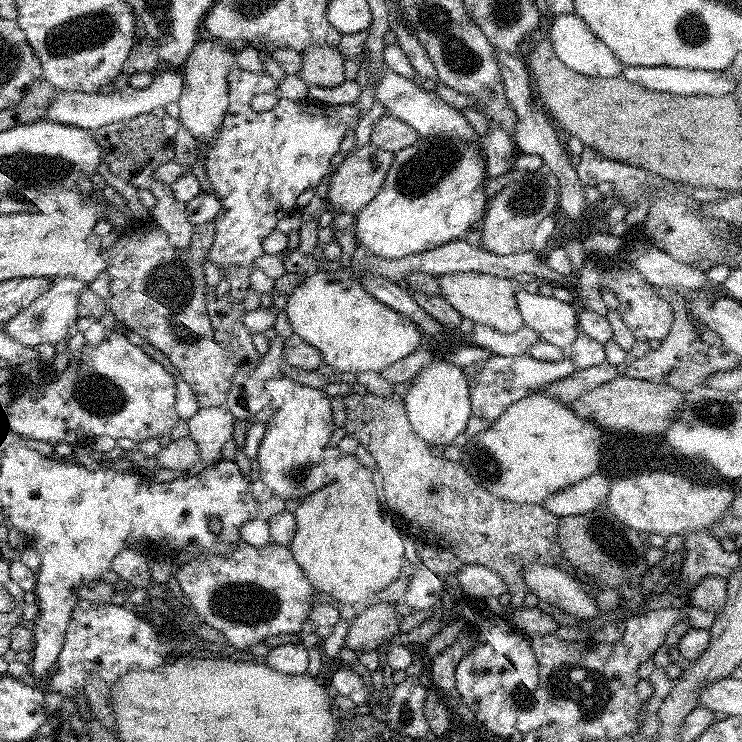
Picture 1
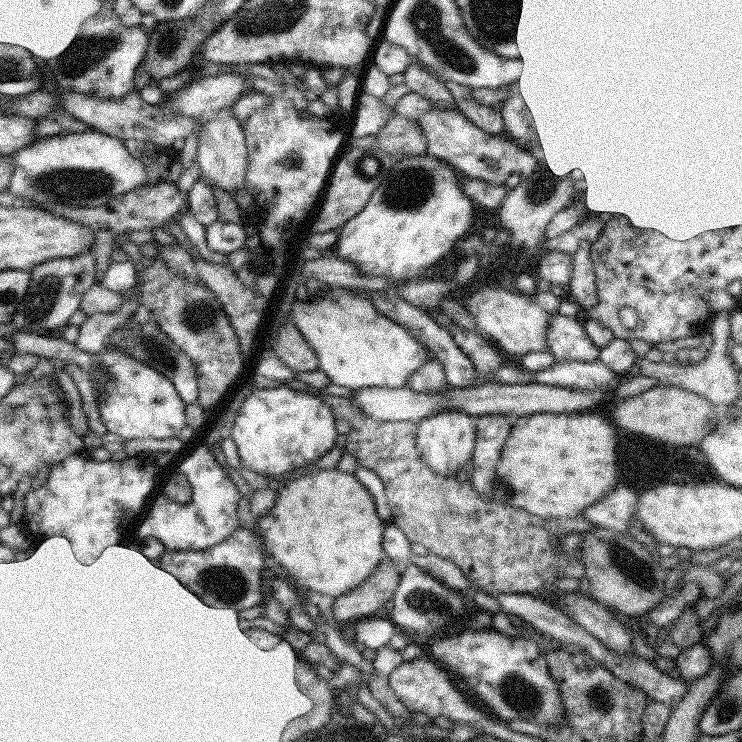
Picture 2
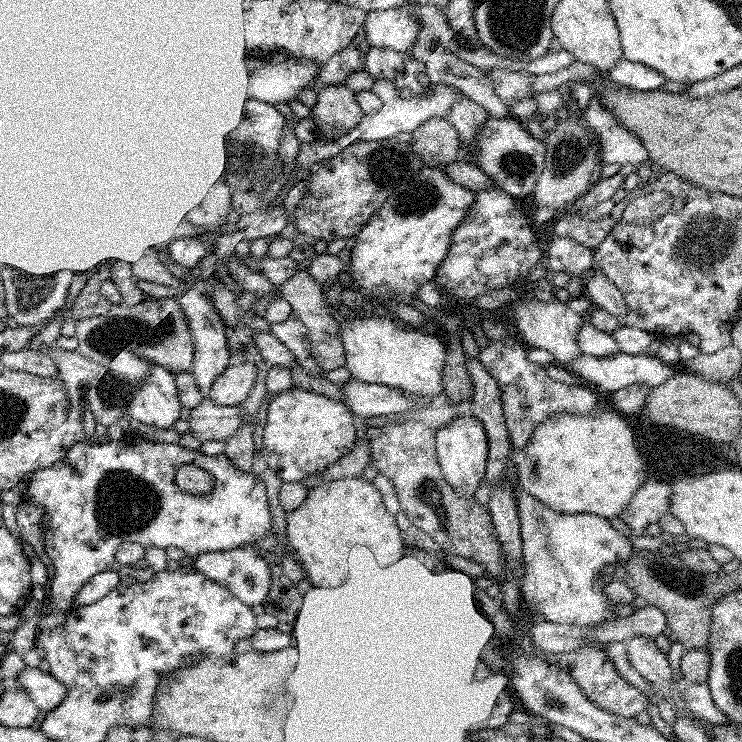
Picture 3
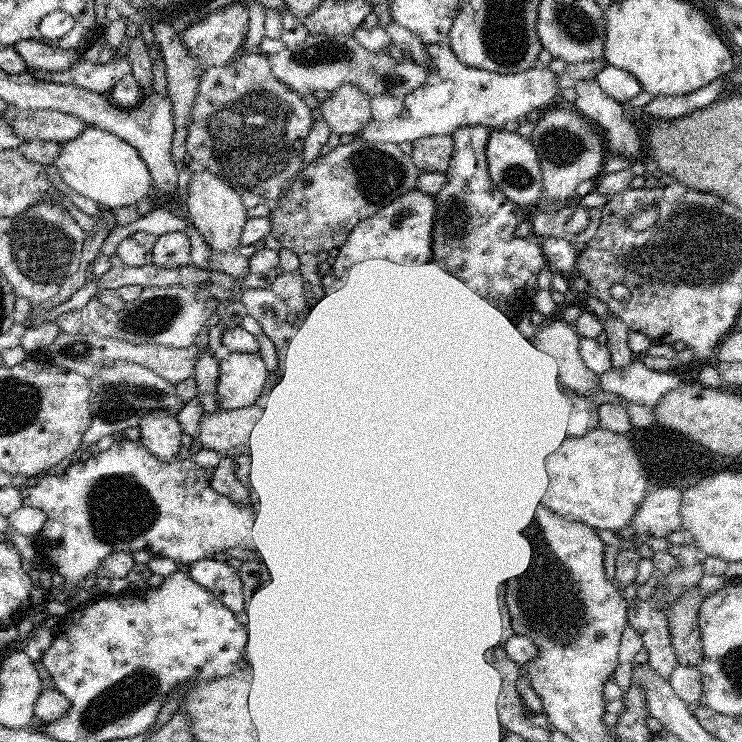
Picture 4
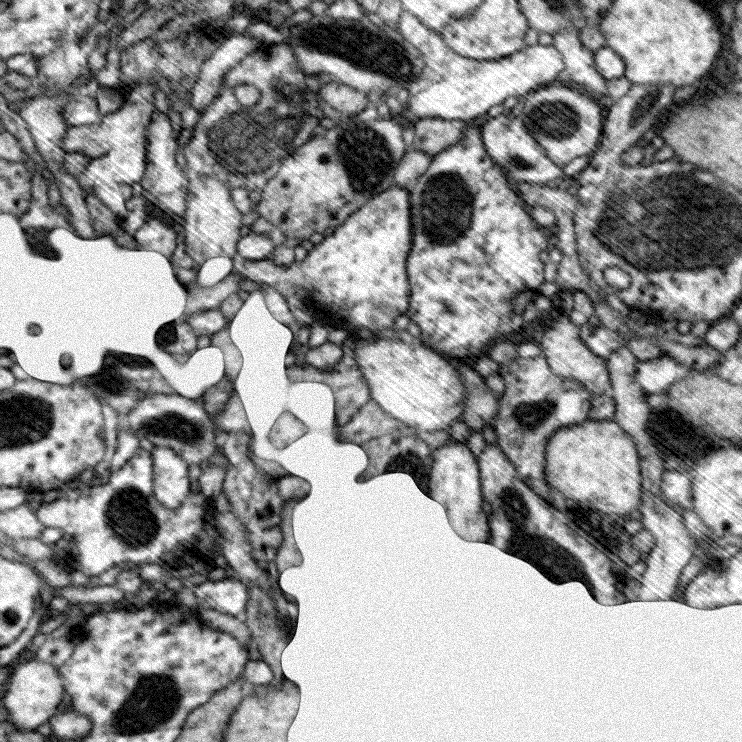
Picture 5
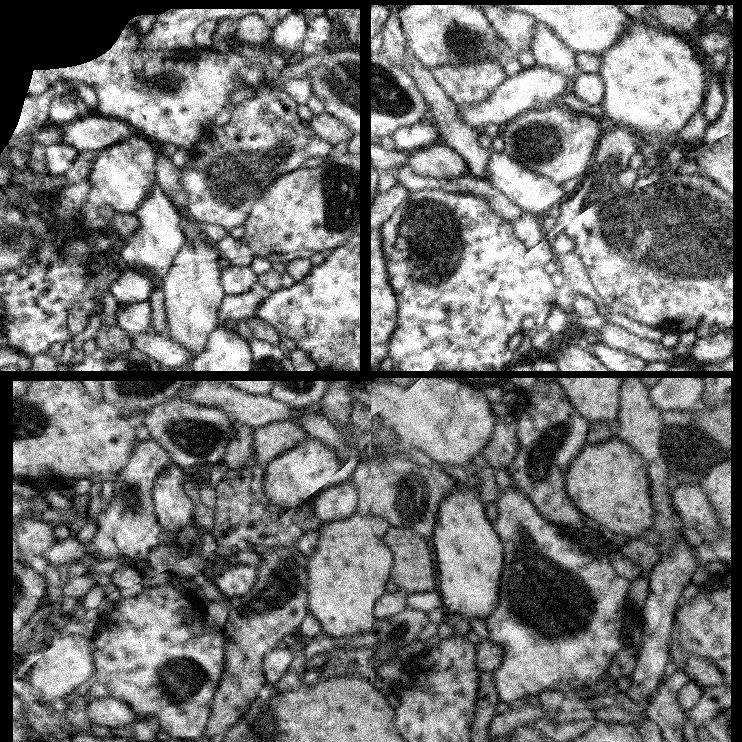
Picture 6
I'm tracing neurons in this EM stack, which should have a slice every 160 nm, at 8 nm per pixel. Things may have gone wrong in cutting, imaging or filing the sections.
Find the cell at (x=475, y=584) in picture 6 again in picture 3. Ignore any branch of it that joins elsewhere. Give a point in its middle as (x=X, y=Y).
(x=462, y=445)

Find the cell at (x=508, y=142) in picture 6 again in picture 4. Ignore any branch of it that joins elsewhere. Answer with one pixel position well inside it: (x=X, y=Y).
(x=570, y=152)

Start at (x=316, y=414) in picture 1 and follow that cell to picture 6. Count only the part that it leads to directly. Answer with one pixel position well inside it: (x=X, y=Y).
(x=307, y=473)

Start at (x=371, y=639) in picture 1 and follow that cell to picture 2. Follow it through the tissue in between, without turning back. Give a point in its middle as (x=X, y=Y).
(x=374, y=593)

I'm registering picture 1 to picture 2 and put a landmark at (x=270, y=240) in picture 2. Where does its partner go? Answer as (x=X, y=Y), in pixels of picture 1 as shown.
(x=240, y=219)

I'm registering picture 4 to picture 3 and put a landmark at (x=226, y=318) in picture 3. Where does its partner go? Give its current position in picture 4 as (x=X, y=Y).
(x=217, y=327)

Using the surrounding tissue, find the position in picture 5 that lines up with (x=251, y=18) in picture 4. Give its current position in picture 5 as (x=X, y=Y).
(x=245, y=1)

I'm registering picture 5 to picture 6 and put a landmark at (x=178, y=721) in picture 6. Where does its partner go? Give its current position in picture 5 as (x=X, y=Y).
(x=163, y=735)

